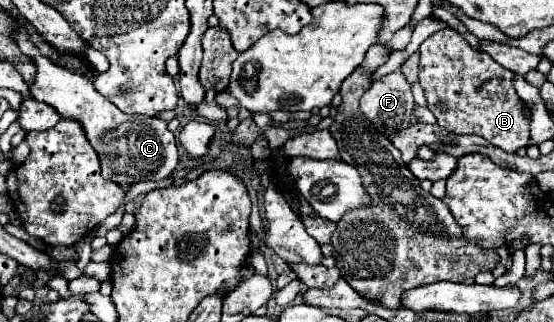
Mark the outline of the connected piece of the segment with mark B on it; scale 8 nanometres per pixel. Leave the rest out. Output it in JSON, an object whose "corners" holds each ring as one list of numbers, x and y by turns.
{"corners":[[445,27,445,29,433,33,429,39,425,39,425,41,421,43,421,49,419,49,419,51,421,51,419,83,421,83,421,87,423,87,423,91,425,91,429,111,437,117,437,125,441,125,441,127,445,127,445,129,449,129,449,131,455,131,455,133,475,133,475,135,481,135,481,137,487,139,491,145,495,145,495,147,499,147,499,149,503,149,503,151,507,151,507,153,515,153,517,149,529,145,529,121,531,121,531,119,525,115,523,101,521,101,521,97,517,95,517,91,515,91,515,87,513,87,513,71,501,67,501,65,499,65,497,61,493,61,487,53,479,53,479,51,471,49,471,47,467,45,467,41,465,41,465,39,463,39,455,29,449,29,449,27]]}

